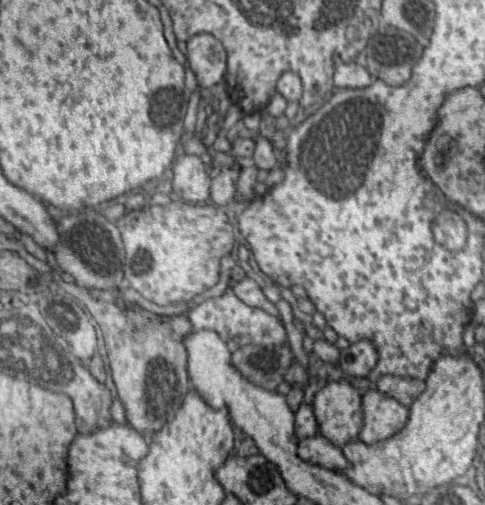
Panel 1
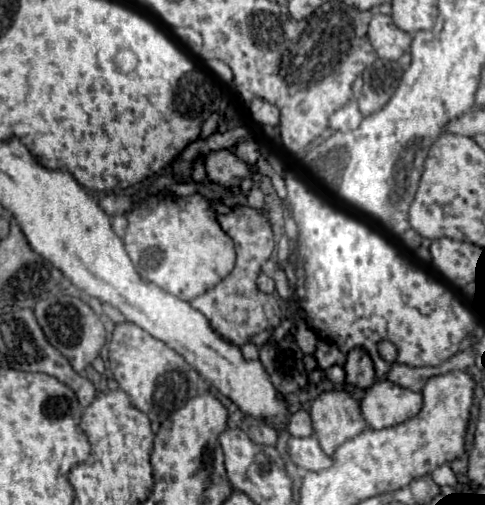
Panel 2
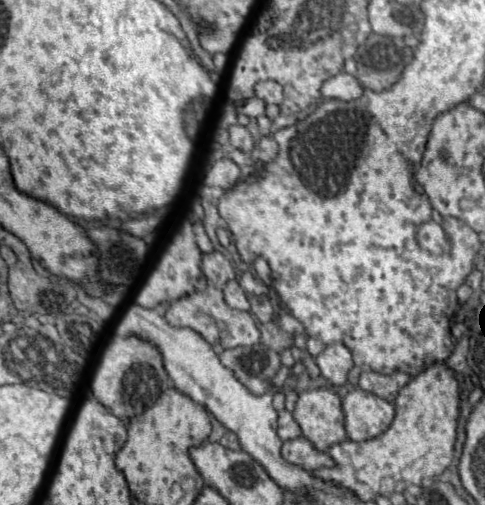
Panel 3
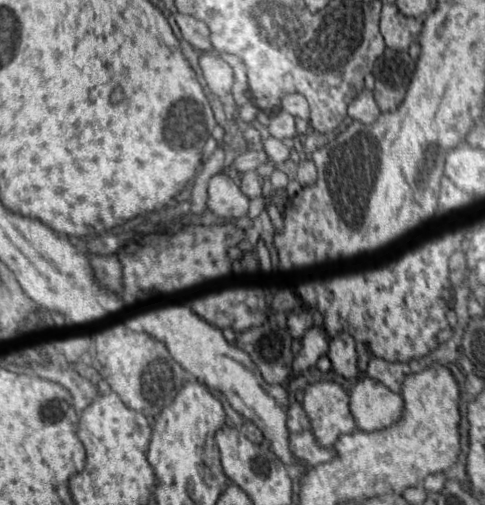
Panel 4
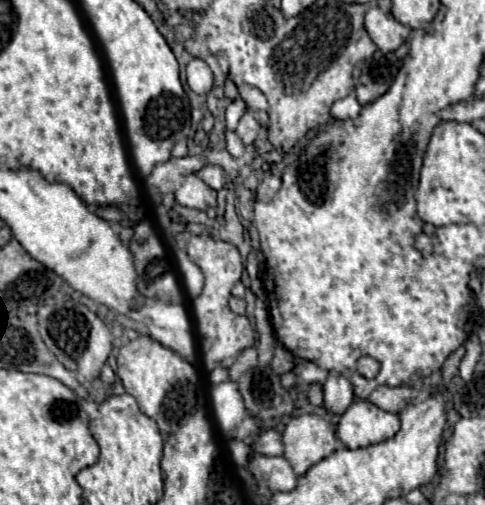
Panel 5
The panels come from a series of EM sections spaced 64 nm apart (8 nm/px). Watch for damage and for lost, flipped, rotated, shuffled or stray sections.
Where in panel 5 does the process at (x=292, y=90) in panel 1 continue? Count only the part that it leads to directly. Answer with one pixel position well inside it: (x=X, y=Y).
(x=255, y=99)

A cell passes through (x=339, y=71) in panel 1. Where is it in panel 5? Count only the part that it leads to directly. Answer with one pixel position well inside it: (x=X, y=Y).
(x=346, y=109)

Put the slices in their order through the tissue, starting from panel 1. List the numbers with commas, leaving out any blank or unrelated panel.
1, 3, 4, 2, 5

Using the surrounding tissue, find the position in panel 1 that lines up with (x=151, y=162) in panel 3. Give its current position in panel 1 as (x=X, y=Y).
(x=118, y=149)

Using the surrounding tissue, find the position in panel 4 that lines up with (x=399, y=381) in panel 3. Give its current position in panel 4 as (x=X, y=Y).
(x=402, y=368)

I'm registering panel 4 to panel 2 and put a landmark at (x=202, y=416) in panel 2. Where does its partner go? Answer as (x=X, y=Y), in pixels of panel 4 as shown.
(x=195, y=412)

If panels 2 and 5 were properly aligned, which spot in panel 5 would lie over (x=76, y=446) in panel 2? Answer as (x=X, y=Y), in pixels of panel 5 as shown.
(x=86, y=449)

